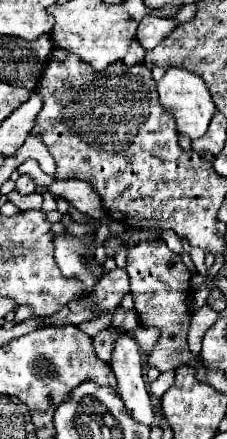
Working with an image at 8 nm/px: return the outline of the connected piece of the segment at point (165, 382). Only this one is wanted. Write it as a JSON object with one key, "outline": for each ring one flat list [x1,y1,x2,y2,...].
{"outline":[[174,371,162,373,154,383,148,385,148,391,150,391,150,395,154,395,156,399,160,399,160,397,164,395,164,391,166,391,172,383,174,383]]}

